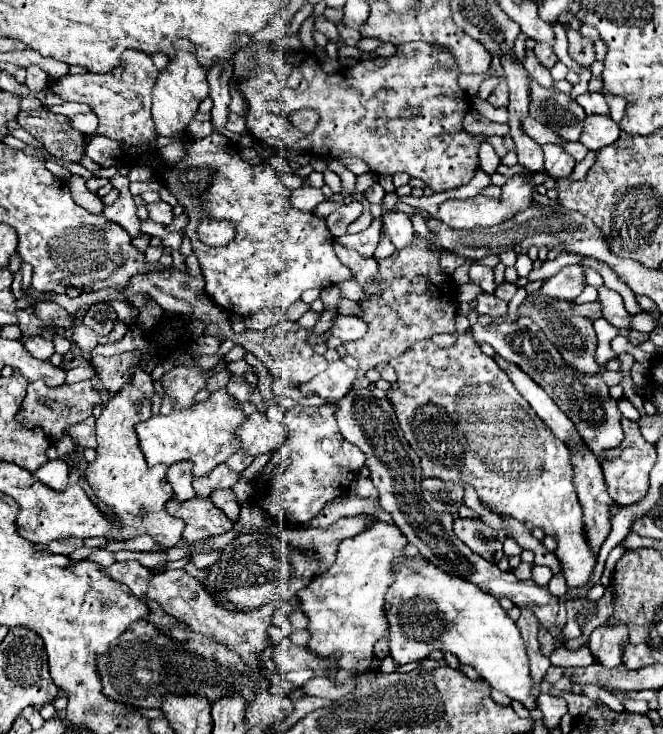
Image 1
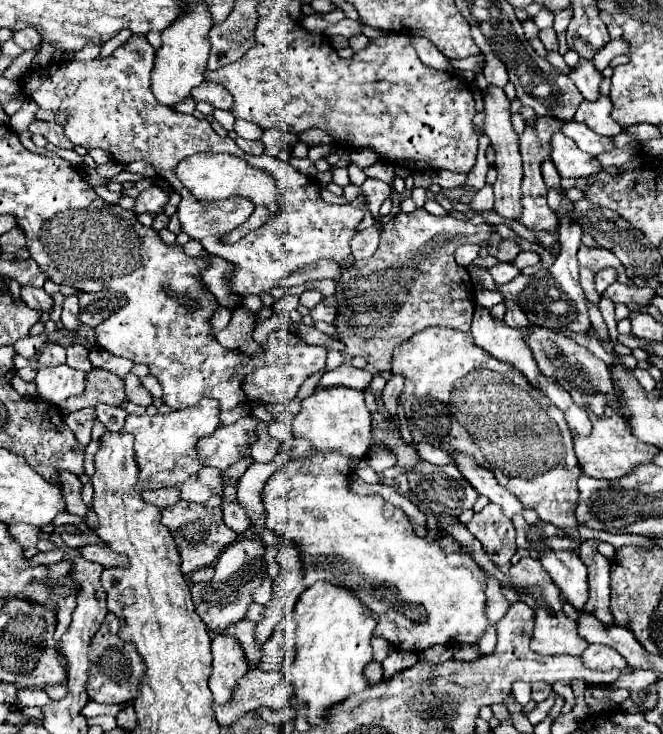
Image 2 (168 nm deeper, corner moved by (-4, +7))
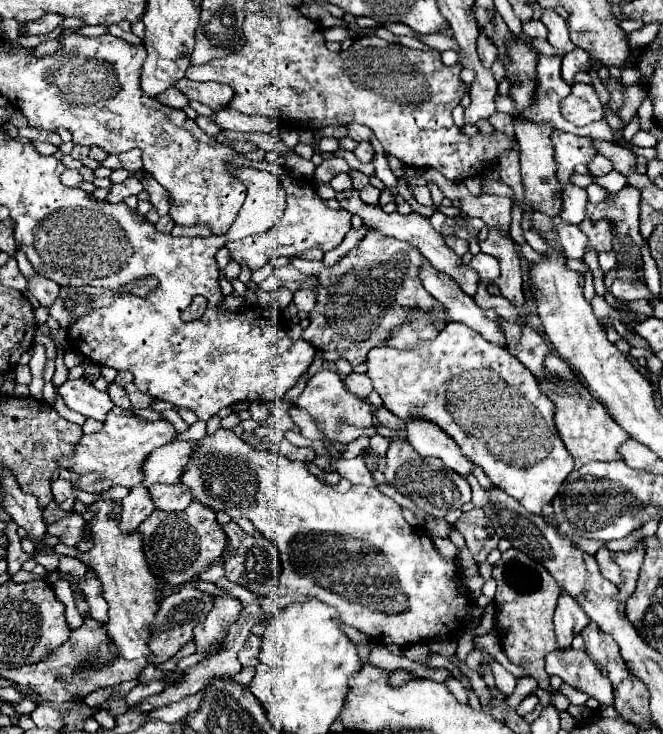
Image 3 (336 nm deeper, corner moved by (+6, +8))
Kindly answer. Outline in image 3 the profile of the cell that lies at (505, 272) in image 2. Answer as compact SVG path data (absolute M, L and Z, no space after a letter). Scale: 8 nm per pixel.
M482 252L472 258L470 268L474 268L478 272L482 282L494 282L500 276L498 260L494 256L488 256L488 254L482 254Z

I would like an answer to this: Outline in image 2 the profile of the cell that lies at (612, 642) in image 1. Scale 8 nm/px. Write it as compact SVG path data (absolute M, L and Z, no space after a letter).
M590 645L586 651L580 655L584 667L588 669L598 669L598 671L610 671L610 669L626 669L624 657L616 653L616 649L608 649L604 645Z

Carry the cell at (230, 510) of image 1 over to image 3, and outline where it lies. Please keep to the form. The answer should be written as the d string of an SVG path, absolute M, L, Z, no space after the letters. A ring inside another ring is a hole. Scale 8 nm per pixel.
M232 520L228 524L222 524L222 530L226 532L226 536L230 538L230 554L224 562L224 568L226 568L226 578L230 582L236 582L244 588L248 588L250 592L254 594L266 594L270 590L274 590L280 582L280 574L282 574L282 566L280 566L280 556L278 556L278 550L276 550L276 544L266 540L262 534L258 534L258 538L254 536L248 536L242 532L242 528ZM232 552L238 552L238 554L232 554Z

